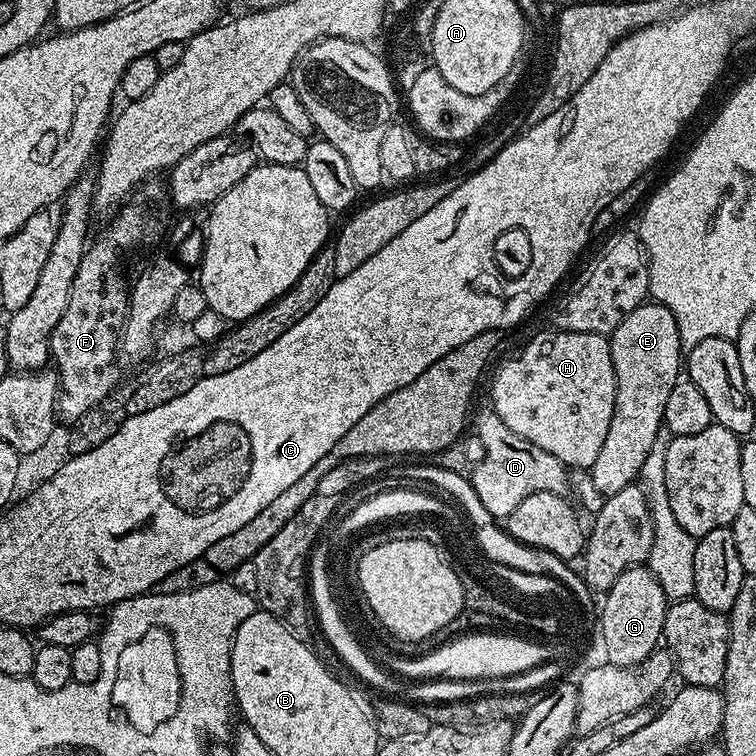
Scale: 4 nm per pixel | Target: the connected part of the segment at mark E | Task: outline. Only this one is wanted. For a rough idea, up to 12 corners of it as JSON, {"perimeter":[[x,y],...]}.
{"perimeter":[[639,304],[610,335],[607,498],[637,483],[682,376],[674,314]]}

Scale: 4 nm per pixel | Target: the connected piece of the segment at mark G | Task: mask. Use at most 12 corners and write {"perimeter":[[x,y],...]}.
{"perimeter":[[646,566],[618,576],[598,612],[607,663],[657,651],[670,601]]}

